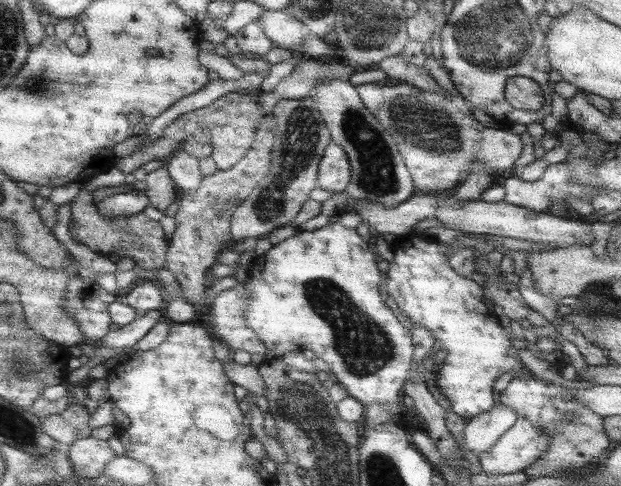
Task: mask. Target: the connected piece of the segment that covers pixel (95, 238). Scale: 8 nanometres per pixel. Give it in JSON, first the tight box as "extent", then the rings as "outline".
{"extent":[70,189,168,270],"outline":[[[85,189],[70,202],[73,229],[70,230],[76,243],[87,246],[99,256],[110,256],[112,252],[126,252],[128,257],[135,260],[136,265],[144,270],[163,269],[168,252],[168,240],[159,222],[148,218],[143,212],[128,216],[126,223],[120,227],[116,223],[106,220],[94,206],[91,194]]]}

